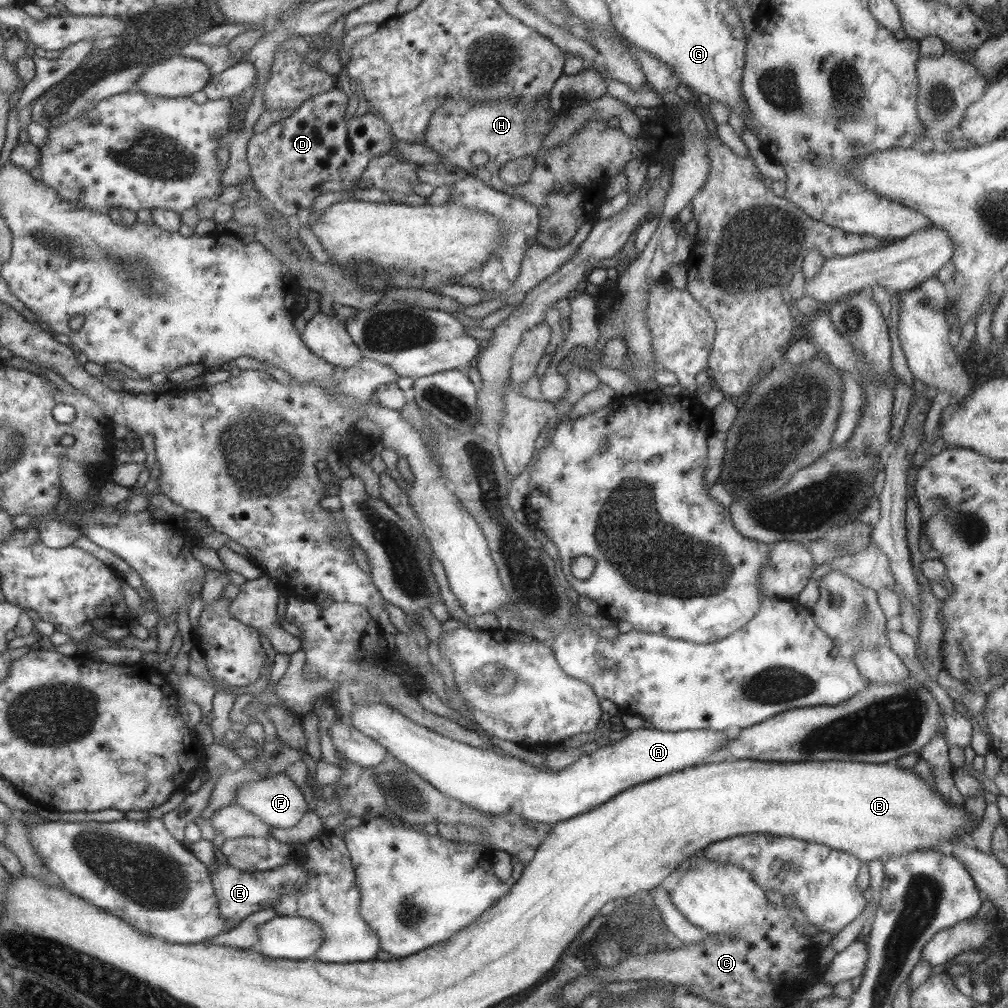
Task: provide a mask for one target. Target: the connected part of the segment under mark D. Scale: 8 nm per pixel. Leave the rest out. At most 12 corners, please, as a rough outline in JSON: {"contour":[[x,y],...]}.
{"contour":[[332,87],[247,140],[253,186],[285,217],[393,152],[371,107]]}

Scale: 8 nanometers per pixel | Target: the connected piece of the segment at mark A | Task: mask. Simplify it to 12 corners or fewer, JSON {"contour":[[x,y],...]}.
{"contour":[[358,704],[351,726],[441,794],[550,825],[723,752],[639,728],[543,770]]}

